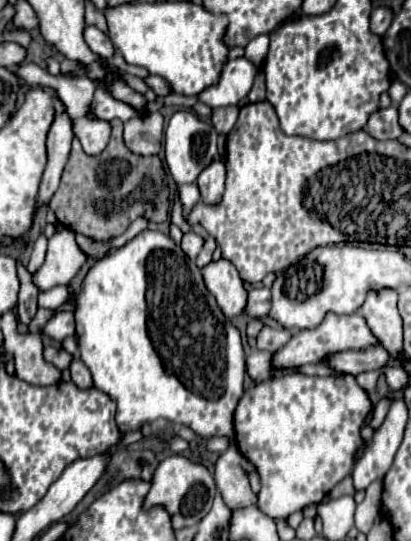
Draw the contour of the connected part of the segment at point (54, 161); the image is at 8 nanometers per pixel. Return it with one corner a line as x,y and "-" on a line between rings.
59,114
55,118
51,130
49,130
49,136
47,136
47,156
49,156
49,160
47,160
47,168
45,168
43,178
41,178
39,194
35,198
35,210
39,210
41,206
47,206
51,196
59,188
59,178
61,178
65,162
69,158
71,140
73,140
73,130
71,130
69,116

